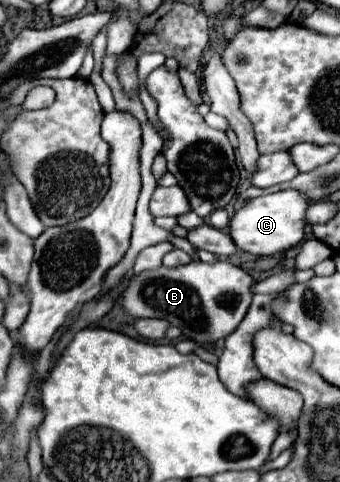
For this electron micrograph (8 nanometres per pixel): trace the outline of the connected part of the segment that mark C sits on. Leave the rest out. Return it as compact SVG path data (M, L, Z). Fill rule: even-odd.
M286 189L286 191L278 191L278 193L250 199L232 217L230 235L242 251L248 251L254 255L274 255L274 253L292 249L304 239L308 203L310 201L302 193L296 193L294 189Z

